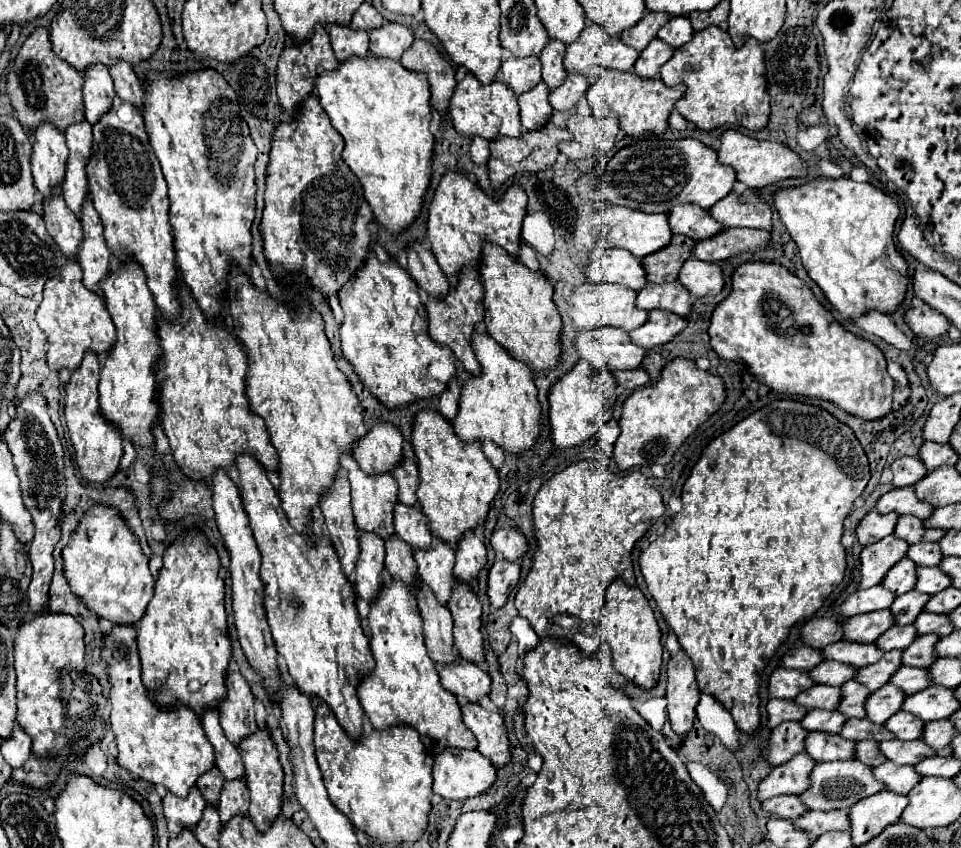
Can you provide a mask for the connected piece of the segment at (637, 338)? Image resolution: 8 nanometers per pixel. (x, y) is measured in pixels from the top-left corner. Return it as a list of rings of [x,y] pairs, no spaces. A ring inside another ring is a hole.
[[[654,309],[654,311],[648,313],[648,321],[644,325],[640,325],[634,331],[630,331],[630,337],[632,337],[634,345],[650,349],[650,347],[668,343],[684,327],[686,327],[686,319],[684,317],[678,317],[678,315],[668,313],[668,311]]]

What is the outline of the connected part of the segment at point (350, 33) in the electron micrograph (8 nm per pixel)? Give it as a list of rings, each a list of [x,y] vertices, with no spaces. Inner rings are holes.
[[[332,23],[328,27],[328,33],[330,33],[332,49],[338,61],[346,61],[352,55],[364,57],[368,53],[368,31],[352,29],[350,25]]]

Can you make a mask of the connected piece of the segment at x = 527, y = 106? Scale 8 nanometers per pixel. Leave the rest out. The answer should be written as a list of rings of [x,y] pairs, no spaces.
[[[540,81],[540,85],[532,87],[528,93],[522,93],[518,97],[518,105],[520,105],[520,117],[522,117],[522,127],[526,131],[534,131],[540,129],[542,125],[546,125],[546,121],[552,115],[552,107],[548,103],[548,87],[544,85],[544,81]]]

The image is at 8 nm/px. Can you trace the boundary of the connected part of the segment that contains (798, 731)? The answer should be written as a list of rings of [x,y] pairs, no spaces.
[[[794,721],[780,723],[778,727],[772,729],[770,739],[766,747],[760,751],[760,755],[770,765],[782,765],[796,753],[804,751],[804,737],[806,737],[806,731],[802,729],[800,723],[794,723]]]

